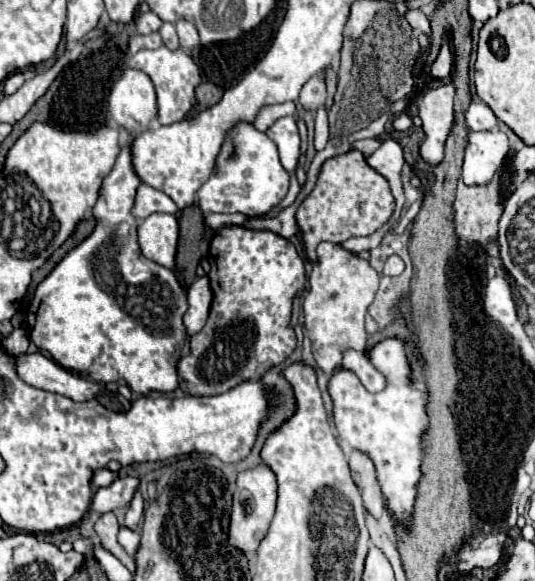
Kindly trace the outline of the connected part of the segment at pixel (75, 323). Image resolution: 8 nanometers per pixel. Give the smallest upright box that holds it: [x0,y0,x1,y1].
[29,142,189,396]

